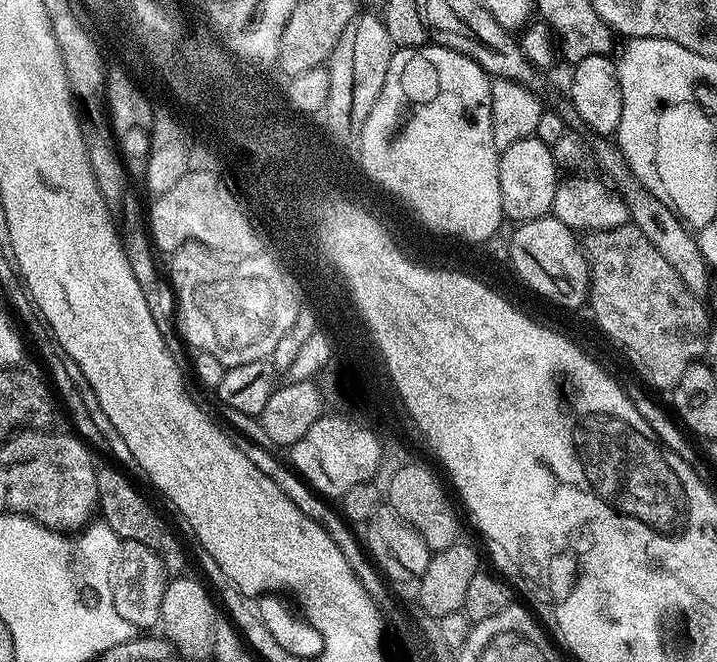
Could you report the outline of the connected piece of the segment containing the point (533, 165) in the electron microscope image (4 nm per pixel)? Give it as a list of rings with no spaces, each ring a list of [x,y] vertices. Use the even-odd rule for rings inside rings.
[[[536,135],[522,138],[522,142],[514,142],[514,146],[503,149],[498,166],[498,186],[505,217],[512,222],[523,222],[549,215],[558,185],[556,175],[558,169],[551,147],[542,143]]]

